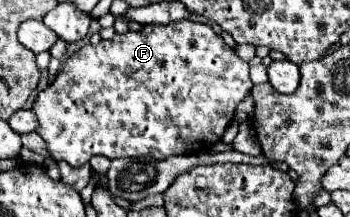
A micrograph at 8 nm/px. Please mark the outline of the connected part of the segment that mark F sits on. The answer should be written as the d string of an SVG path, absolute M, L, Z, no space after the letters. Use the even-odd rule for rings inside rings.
M188 19L166 25L144 25L138 33L114 35L110 41L84 45L70 55L54 83L40 91L34 101L32 109L40 121L36 133L46 141L46 149L54 161L66 161L72 167L82 167L94 155L108 159L142 155L168 159L172 155L204 153L222 139L234 119L236 105L250 95L252 81L248 69L250 65L238 59L234 49L226 47L210 25Z

